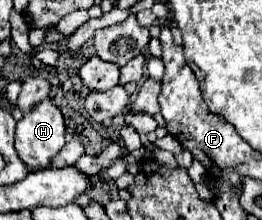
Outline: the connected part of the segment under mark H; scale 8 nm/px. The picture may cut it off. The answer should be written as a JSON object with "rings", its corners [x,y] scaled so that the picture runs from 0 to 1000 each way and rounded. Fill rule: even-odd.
{"rings":[[[191,445],[153,455],[61,573],[61,691],[122,773],[176,764],[244,645],[244,536]]]}

